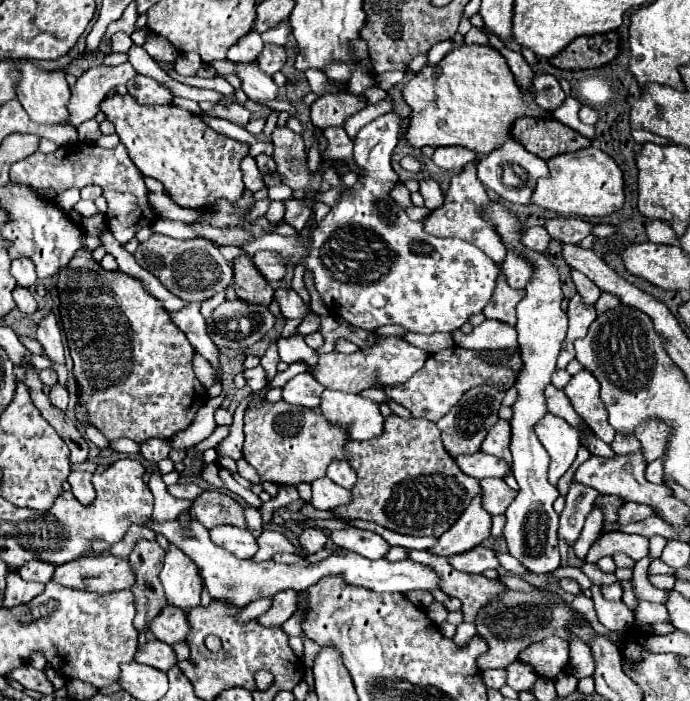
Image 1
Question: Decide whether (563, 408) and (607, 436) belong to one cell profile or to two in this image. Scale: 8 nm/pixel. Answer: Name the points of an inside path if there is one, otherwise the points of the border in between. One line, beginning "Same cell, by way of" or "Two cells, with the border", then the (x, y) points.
Two cells, with the border (563, 389), (568, 399), (572, 402), (572, 407), (576, 410), (576, 413), (581, 418), (584, 418), (585, 424), (590, 426), (593, 434)

